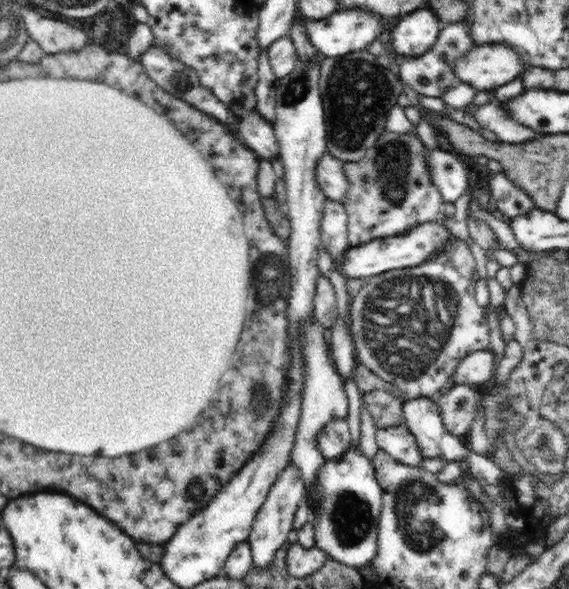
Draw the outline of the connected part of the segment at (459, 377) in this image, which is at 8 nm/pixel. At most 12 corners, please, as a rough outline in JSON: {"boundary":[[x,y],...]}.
{"boundary":[[491,348],[469,353],[450,377],[474,388],[492,379]]}

